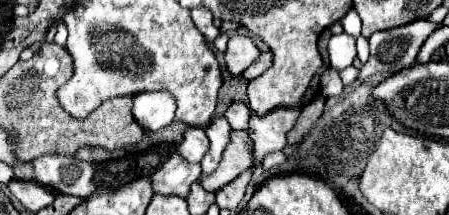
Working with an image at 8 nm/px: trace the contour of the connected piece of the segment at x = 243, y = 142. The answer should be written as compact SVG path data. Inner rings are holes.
M246 130L232 132L230 144L222 152L218 168L210 176L200 178L200 184L204 186L204 190L216 192L252 166L256 166L256 160L252 160L252 138Z

